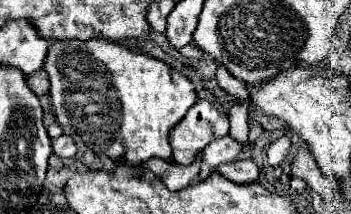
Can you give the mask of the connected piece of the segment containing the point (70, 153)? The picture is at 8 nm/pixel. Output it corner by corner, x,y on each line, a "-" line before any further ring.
65,134
59,136
57,140
53,140
51,146
53,146
55,156
59,156
59,158
73,158
75,152
77,152
77,148
73,144
73,138
71,136
65,136

